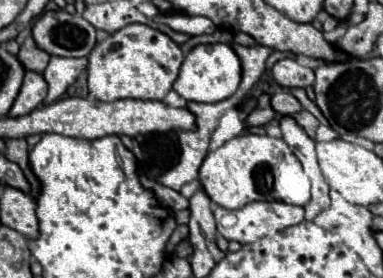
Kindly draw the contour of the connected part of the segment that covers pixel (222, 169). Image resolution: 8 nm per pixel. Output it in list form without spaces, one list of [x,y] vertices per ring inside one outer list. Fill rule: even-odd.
[[[242,135],[210,151],[200,165],[200,183],[210,201],[224,209],[240,209],[248,201],[284,201],[304,207],[310,201],[310,179],[298,157],[282,141],[270,135]]]

